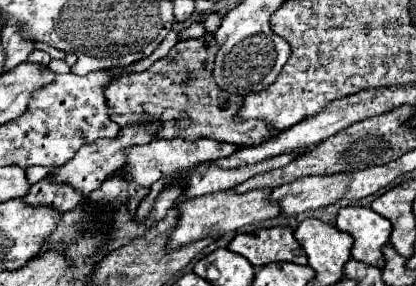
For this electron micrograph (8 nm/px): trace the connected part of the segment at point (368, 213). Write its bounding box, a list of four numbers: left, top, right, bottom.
[336,206,392,268]

